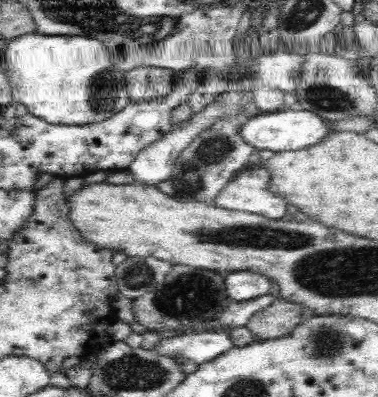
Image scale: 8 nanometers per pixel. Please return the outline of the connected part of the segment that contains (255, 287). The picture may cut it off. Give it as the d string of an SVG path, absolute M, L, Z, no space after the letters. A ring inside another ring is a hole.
M230 272L224 278L226 295L232 301L247 301L270 293L270 280L254 272Z

